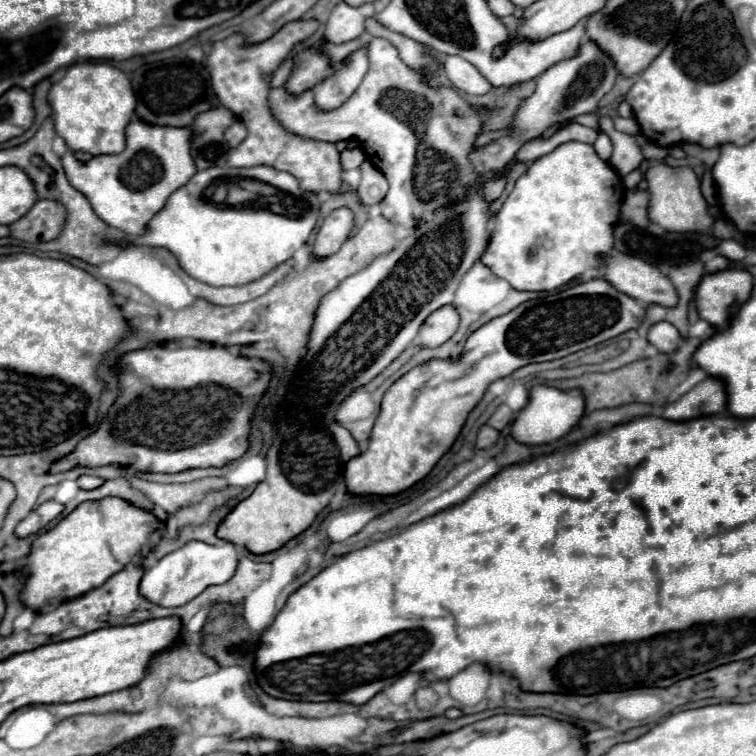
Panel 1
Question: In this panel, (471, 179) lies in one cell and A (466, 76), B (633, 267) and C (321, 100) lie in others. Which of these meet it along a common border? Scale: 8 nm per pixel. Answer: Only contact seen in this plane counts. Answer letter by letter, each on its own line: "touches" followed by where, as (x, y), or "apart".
A: touches (457, 89)
B: apart
C: touches (351, 94)

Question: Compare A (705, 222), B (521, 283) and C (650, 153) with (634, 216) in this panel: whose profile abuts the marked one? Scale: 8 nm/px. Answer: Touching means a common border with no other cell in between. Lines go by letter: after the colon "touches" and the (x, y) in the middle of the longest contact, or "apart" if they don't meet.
A: touches (648, 206)
B: touches (621, 205)
C: apart

